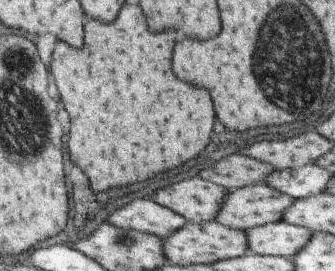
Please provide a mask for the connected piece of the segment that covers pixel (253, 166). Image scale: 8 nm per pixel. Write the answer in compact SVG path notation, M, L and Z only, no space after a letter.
M240 153L222 158L209 169L201 171L199 177L232 192L250 185L265 184L275 170L274 165Z

